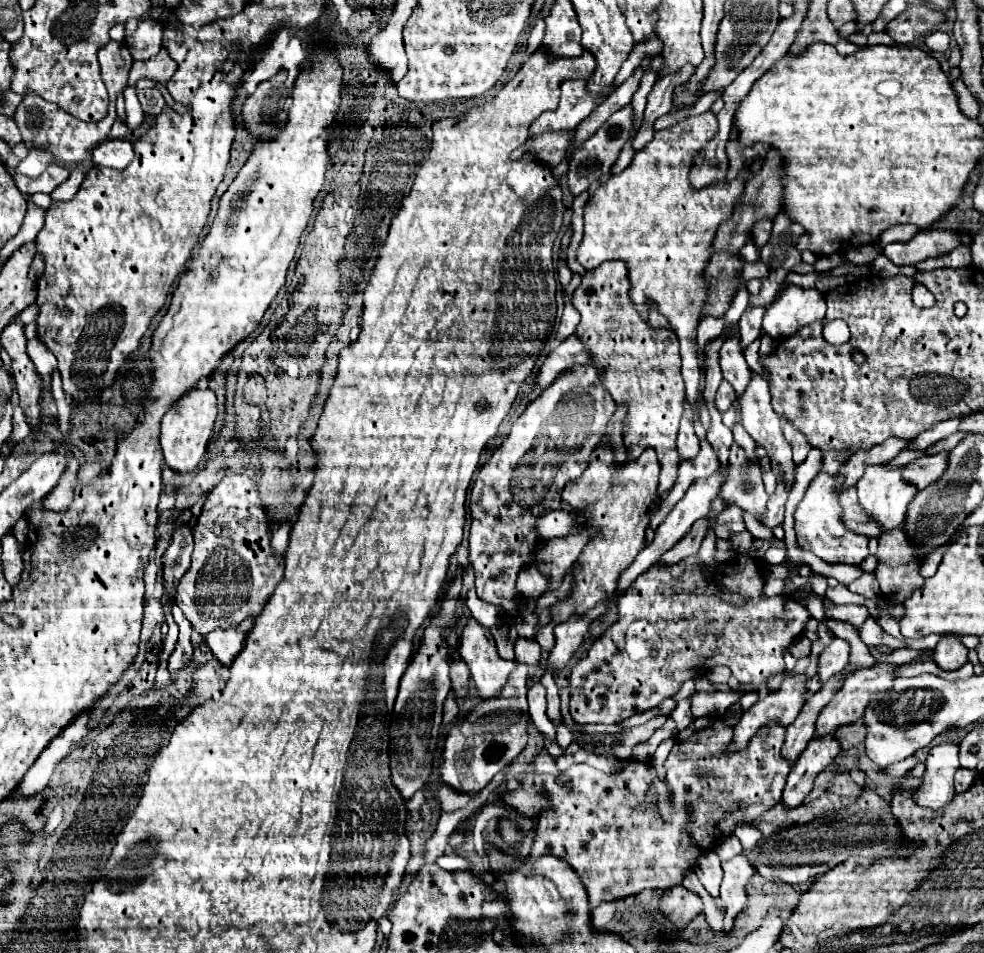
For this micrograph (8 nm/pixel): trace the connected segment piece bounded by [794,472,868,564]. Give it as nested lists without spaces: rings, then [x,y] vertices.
[[[822,472],[812,480],[812,490],[806,490],[806,496],[794,512],[796,542],[802,550],[810,550],[828,564],[862,564],[868,556],[868,538],[848,532],[844,524],[840,524],[840,504],[836,500],[836,496],[840,494],[840,486],[842,484],[840,480],[836,480],[836,476],[828,476]]]

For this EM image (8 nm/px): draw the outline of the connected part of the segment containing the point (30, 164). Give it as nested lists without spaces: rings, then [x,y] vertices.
[[[32,148],[32,152],[20,162],[18,170],[30,178],[36,178],[40,176],[40,172],[44,172],[44,168],[48,168],[48,164],[52,164],[52,160],[52,154],[44,148]]]

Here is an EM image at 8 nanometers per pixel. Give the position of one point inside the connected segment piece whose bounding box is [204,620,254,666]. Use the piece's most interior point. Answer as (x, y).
(225, 644)

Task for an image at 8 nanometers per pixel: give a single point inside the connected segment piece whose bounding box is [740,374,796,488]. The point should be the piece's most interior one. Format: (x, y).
(760, 421)

